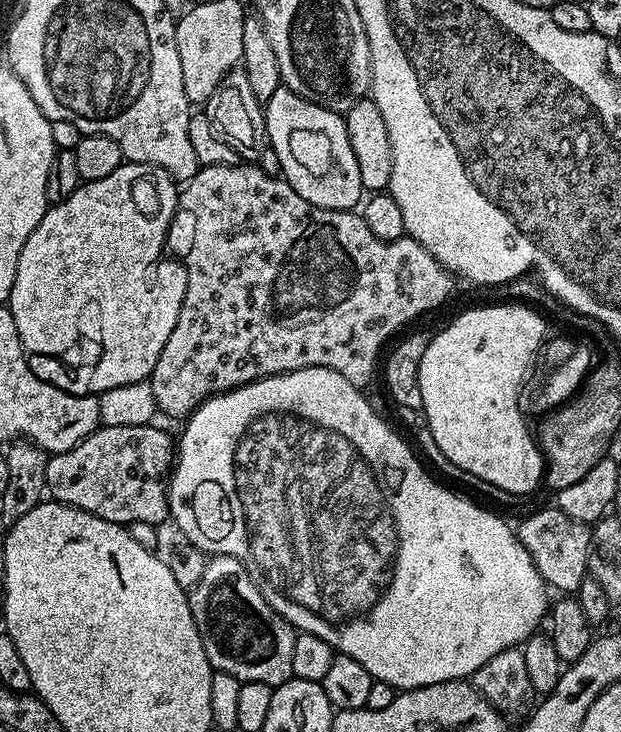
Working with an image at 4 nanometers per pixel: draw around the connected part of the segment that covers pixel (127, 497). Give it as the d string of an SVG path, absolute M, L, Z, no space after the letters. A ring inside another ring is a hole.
M155 423L142 426L101 426L78 446L48 457L46 492L55 503L93 512L106 522L127 526L134 522L163 524L169 519L168 478L174 464L174 440Z

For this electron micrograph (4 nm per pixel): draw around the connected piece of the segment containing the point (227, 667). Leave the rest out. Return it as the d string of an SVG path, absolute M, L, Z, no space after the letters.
M212 556L206 566L206 571L198 581L198 586L194 586L188 592L188 605L194 614L194 622L200 631L200 637L204 643L204 649L206 650L206 658L212 663L215 671L230 674L234 678L241 680L241 682L249 680L250 682L262 682L263 684L271 684L273 686L285 684L287 680L293 679L292 659L294 658L294 642L296 641L298 633L291 624L285 622L282 617L276 613L274 606L270 606L266 602L266 598L262 598L262 590L253 582L252 575L246 570L246 566L242 566L242 562L238 562L238 558L234 558L233 556Z

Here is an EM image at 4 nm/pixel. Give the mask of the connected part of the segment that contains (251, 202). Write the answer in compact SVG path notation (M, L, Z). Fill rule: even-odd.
M252 162L227 164L226 166L210 166L209 164L205 164L200 167L192 176L191 180L187 181L187 183L179 189L176 197L176 209L174 210L172 221L168 227L166 248L175 259L183 264L186 270L186 298L182 298L182 310L178 310L178 322L174 322L174 330L170 330L170 338L166 338L166 346L162 346L162 354L158 354L158 362L154 366L150 379L152 381L152 389L154 390L157 409L159 409L163 415L165 412L168 416L181 416L181 418L191 416L193 410L203 402L203 400L209 400L210 397L217 396L220 392L228 392L231 388L241 388L243 384L249 384L250 382L261 380L267 376L277 376L278 374L286 374L294 370L302 370L303 368L329 368L338 374L342 374L342 378L346 378L346 382L350 382L355 388L363 389L365 387L364 384L371 382L372 371L374 371L375 368L377 371L378 361L381 359L380 347L383 346L384 339L386 339L387 336L394 335L407 320L412 320L415 316L420 316L423 312L428 312L431 308L438 307L439 304L451 294L452 280L454 281L453 273L443 268L443 266L441 266L417 240L413 240L411 236L405 234L401 240L379 240L378 238L374 238L374 234L370 234L370 226L366 226L363 215L357 214L352 210L319 208L318 206L314 206L310 202L306 202L306 198L302 198L302 194L298 194L298 190L291 188L287 180L280 176L266 174L260 167Z

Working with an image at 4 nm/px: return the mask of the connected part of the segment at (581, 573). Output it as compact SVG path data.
M549 506L526 517L520 528L518 524L518 535L549 589L556 591L557 588L560 594L579 592L582 582L589 575L588 555L592 537L589 525L570 518L558 507Z

